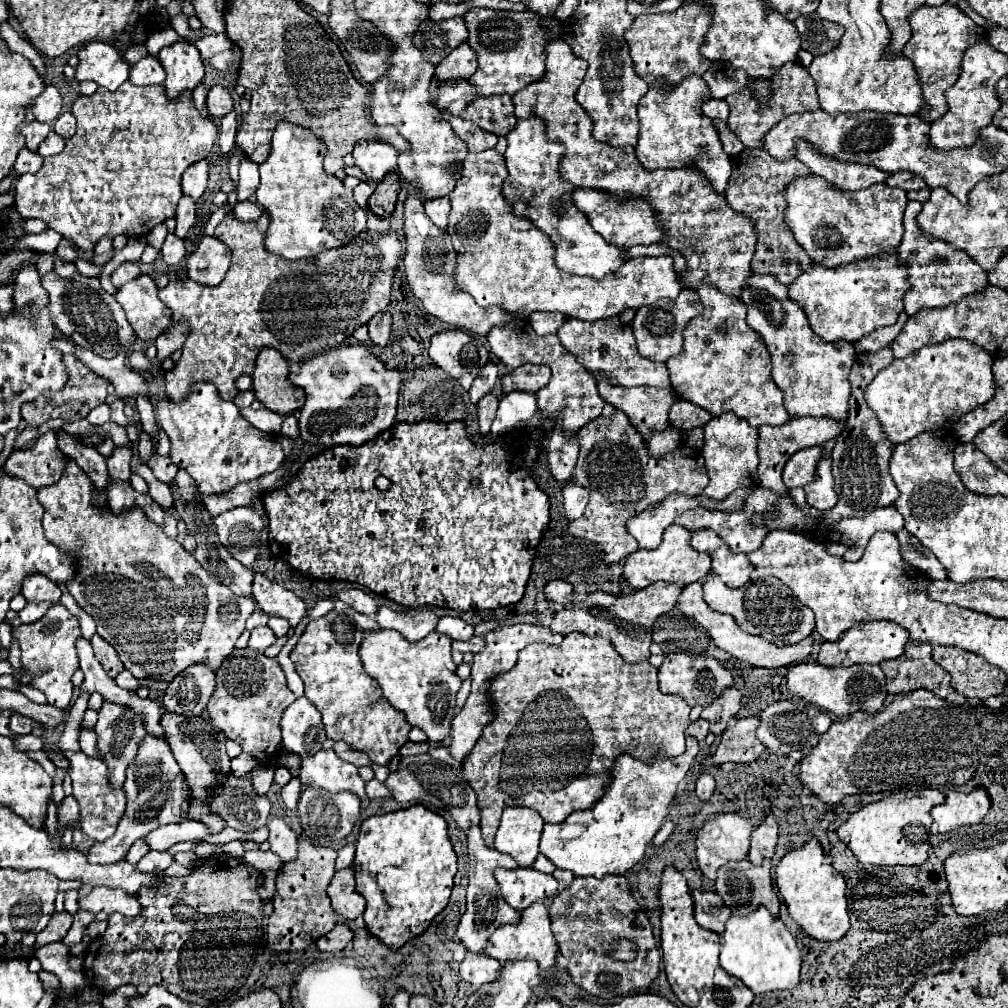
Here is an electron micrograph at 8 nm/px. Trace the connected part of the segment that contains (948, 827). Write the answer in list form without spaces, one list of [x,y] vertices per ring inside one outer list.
[[[976,788],[968,794],[954,790],[946,796],[944,804],[932,808],[932,818],[938,832],[948,834],[962,826],[982,822],[988,810],[990,810],[990,798],[984,788]]]

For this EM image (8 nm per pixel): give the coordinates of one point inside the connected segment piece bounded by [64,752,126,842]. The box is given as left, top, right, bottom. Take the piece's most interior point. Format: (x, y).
(101, 808)

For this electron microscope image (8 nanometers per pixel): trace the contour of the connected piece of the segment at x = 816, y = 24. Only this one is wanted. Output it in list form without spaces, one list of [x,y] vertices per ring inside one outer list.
[[[808,14],[808,16],[800,16],[794,22],[800,40],[802,40],[802,48],[812,52],[814,56],[830,52],[832,48],[836,48],[836,44],[840,44],[844,28],[840,28],[840,24],[822,20],[820,16]]]

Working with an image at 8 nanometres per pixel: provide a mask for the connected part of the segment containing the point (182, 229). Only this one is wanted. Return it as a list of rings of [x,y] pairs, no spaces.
[[[184,196],[178,204],[178,210],[176,210],[176,236],[178,238],[186,238],[190,226],[194,224],[194,216],[196,216],[196,208],[194,208],[194,202],[188,200],[188,196]]]

